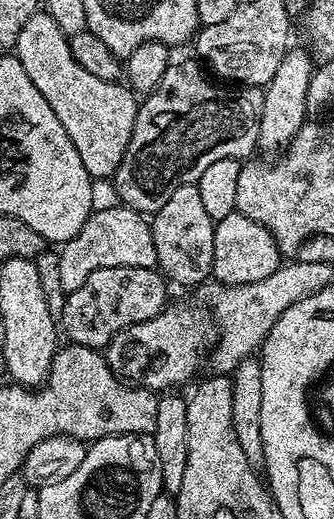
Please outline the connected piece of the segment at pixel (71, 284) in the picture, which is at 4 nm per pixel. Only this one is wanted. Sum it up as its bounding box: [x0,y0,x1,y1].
[58,205,157,294]

